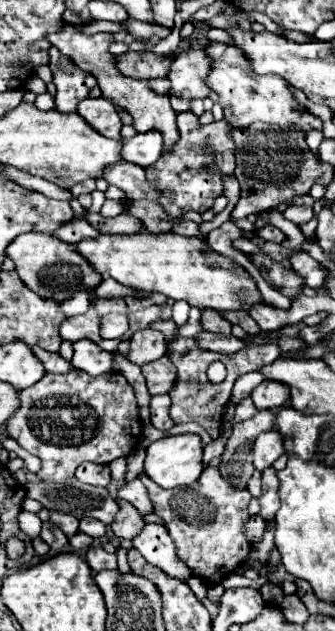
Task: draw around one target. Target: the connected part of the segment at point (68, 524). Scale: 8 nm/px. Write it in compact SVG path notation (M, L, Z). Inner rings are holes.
M48 512L48 516L50 516L50 520L60 528L60 530L64 530L68 536L70 534L76 534L76 530L78 530L78 518L74 518L72 514L62 514L62 512Z

